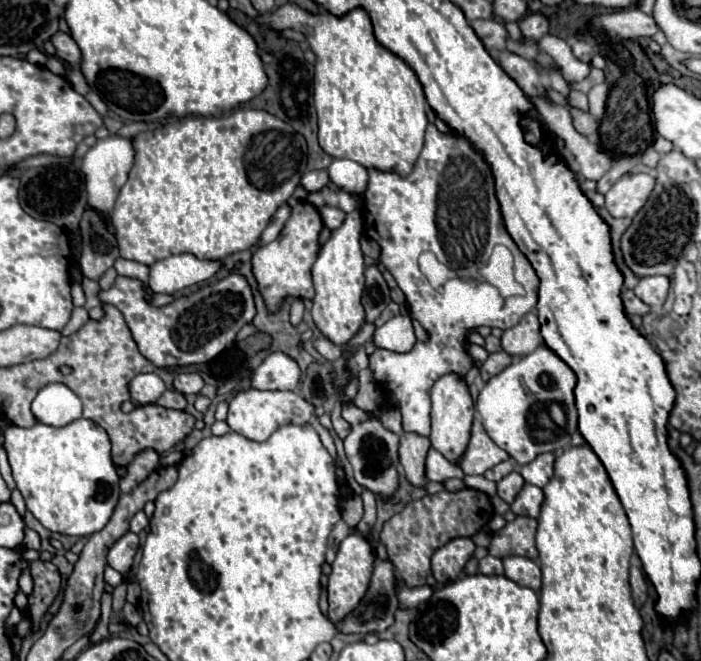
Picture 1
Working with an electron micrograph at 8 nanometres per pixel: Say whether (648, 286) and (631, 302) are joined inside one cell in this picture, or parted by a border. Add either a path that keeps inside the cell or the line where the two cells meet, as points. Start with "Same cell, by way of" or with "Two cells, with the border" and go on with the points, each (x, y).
Two cells, with the border (634, 290), (635, 295), (637, 295), (637, 297), (639, 297), (639, 299), (641, 299), (643, 303), (649, 305), (651, 313)

